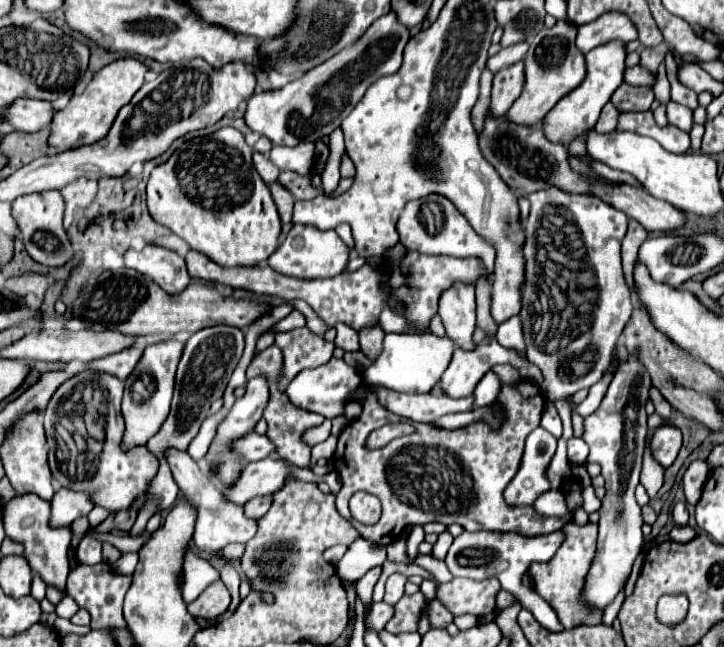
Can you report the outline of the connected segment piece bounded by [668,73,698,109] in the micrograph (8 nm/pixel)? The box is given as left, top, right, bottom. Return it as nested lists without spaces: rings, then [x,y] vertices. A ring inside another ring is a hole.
[[[668,73],[668,81],[670,81],[670,101],[676,101],[690,109],[698,107],[696,93],[692,93],[692,89],[684,89],[684,85],[680,85],[680,81],[676,81],[676,73]]]

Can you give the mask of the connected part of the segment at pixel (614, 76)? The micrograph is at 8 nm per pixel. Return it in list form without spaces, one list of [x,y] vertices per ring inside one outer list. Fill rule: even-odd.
[[[608,41],[604,45],[598,45],[586,55],[586,81],[576,87],[568,97],[558,101],[558,105],[544,117],[542,131],[546,137],[554,143],[568,145],[576,135],[582,135],[586,129],[592,129],[598,121],[600,109],[610,101],[612,93],[624,83],[624,69],[626,69],[626,43],[622,41]]]

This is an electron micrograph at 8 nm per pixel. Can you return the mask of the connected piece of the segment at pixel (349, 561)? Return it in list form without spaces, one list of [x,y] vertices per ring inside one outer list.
[[[358,537],[346,551],[346,555],[338,561],[336,569],[342,579],[346,579],[346,593],[348,593],[348,609],[352,609],[350,625],[356,617],[356,581],[372,567],[382,565],[386,561],[386,547],[372,545],[370,541],[364,541]]]

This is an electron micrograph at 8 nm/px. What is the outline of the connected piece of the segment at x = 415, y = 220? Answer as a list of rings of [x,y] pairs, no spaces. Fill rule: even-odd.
[[[428,195],[420,201],[412,201],[404,207],[398,219],[398,235],[400,243],[406,249],[414,249],[424,255],[448,255],[448,257],[478,257],[484,261],[488,271],[494,271],[496,251],[482,237],[474,233],[466,217],[442,195]]]

